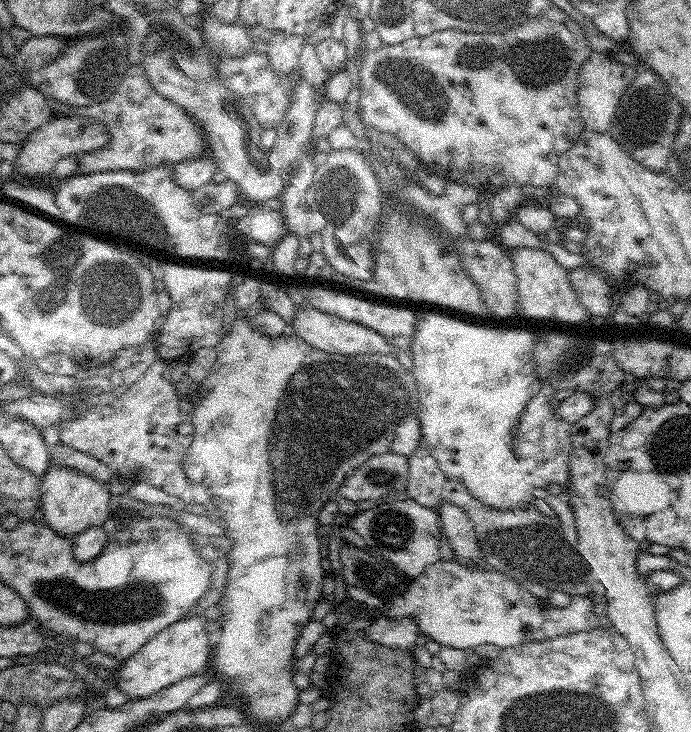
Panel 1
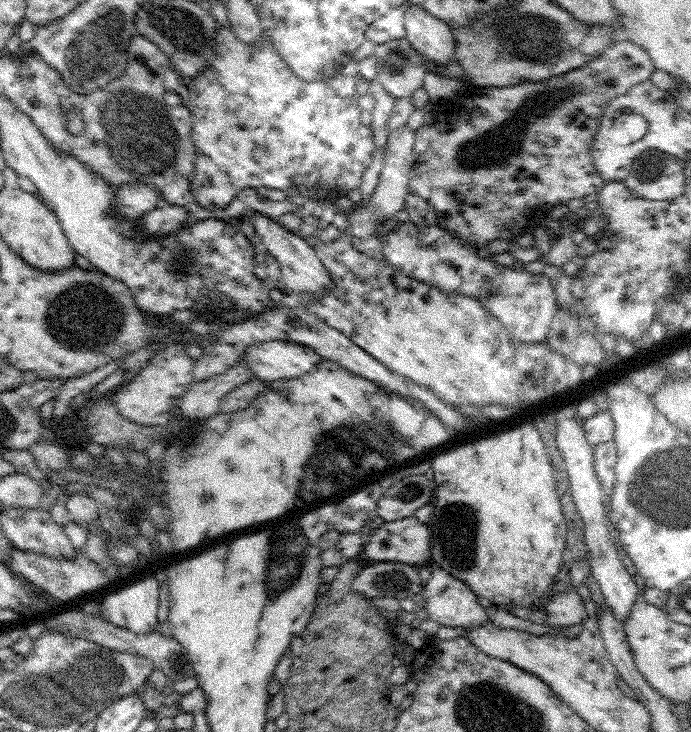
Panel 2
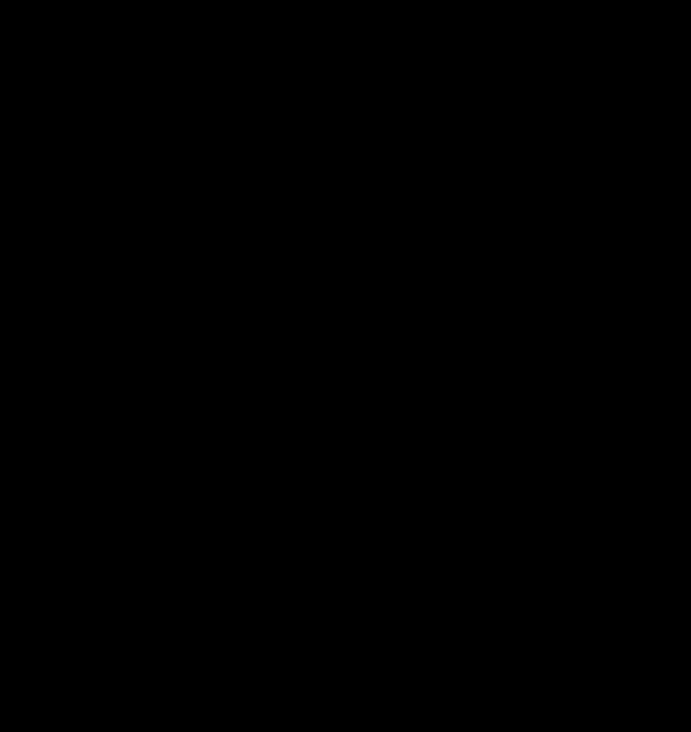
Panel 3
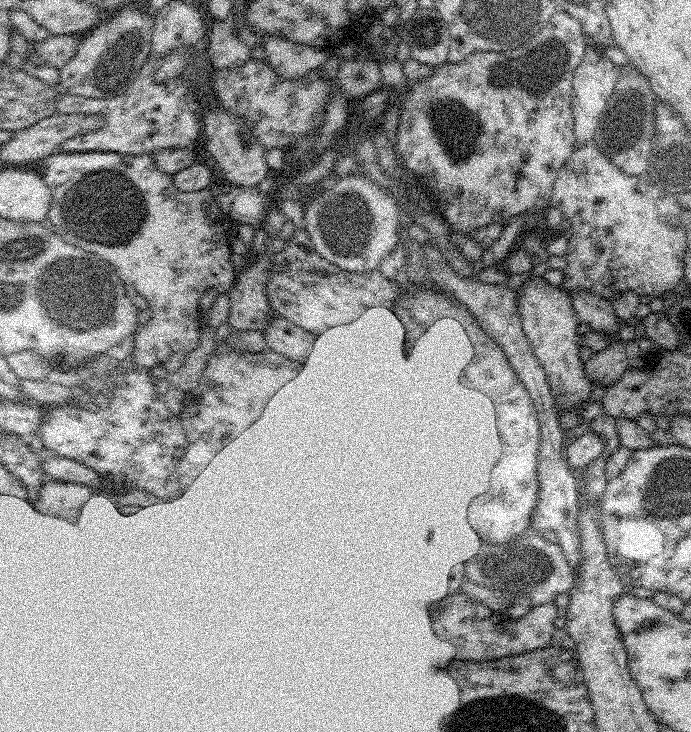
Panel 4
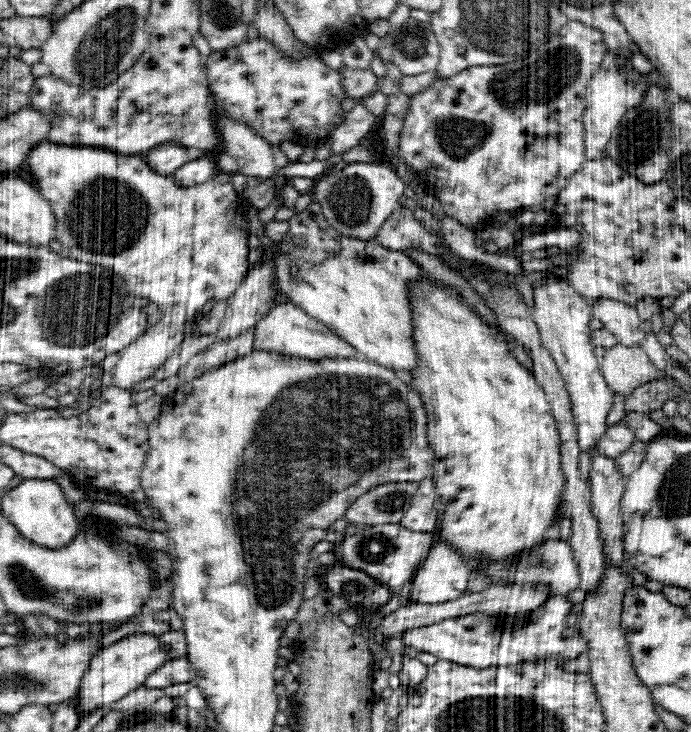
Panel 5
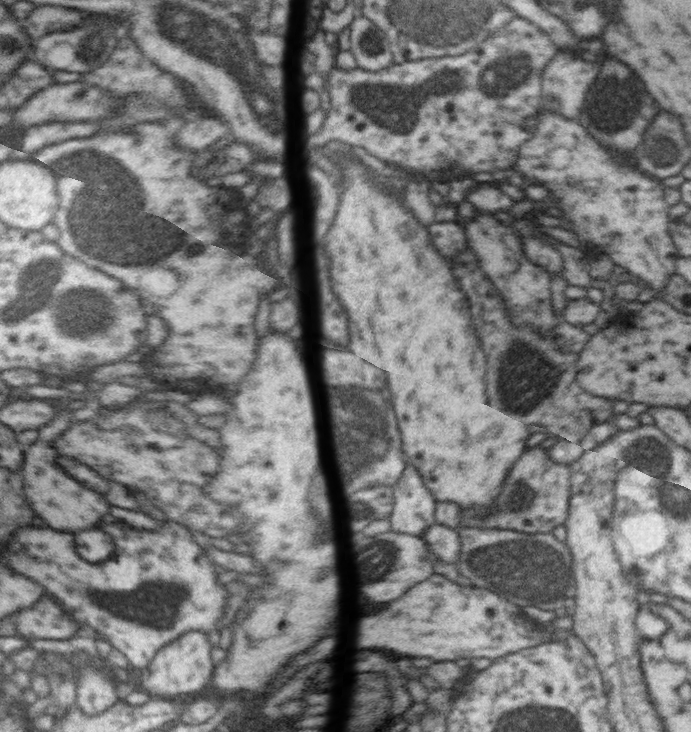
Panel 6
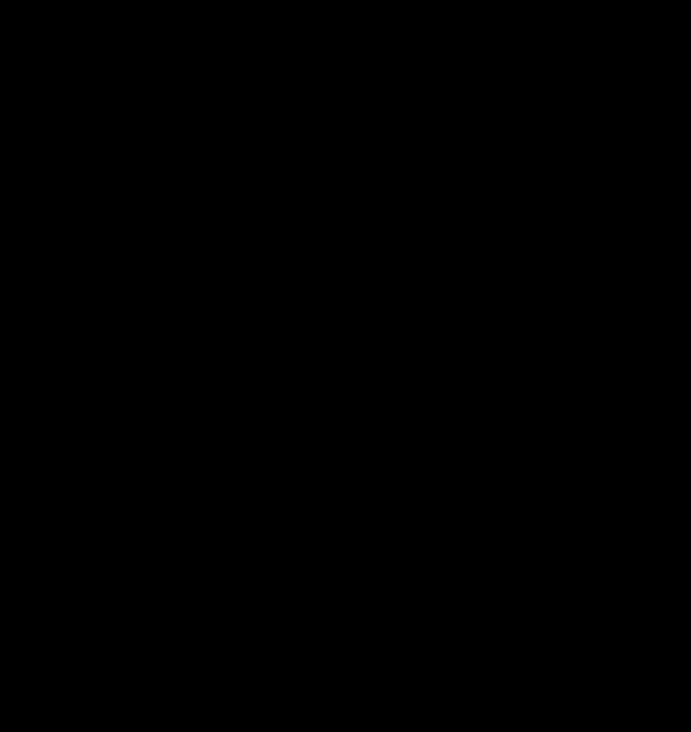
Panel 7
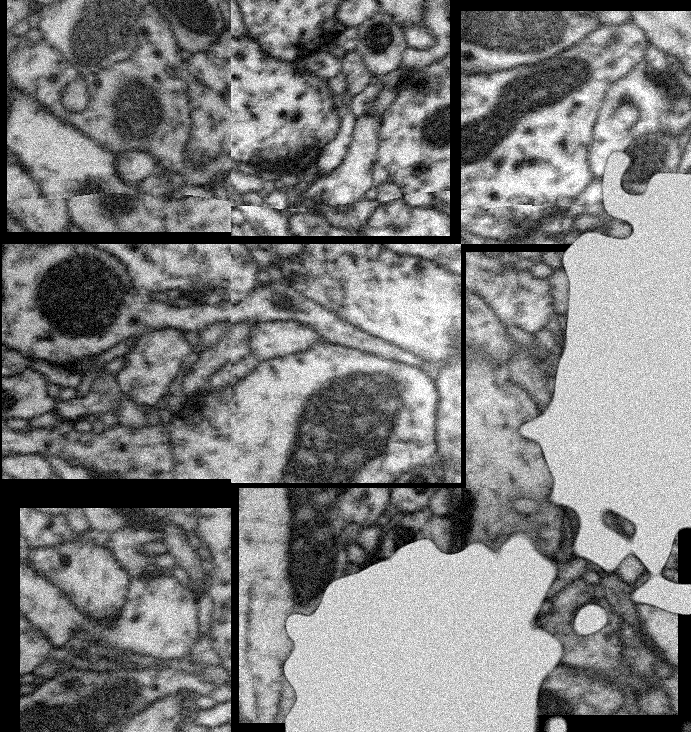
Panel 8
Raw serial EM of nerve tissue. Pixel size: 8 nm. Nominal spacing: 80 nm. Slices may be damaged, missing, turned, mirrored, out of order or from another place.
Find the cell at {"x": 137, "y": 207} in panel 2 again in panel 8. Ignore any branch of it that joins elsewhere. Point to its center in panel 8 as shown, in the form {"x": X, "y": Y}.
{"x": 131, "y": 166}

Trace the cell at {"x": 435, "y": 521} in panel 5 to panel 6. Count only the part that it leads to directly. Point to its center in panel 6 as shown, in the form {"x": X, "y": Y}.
{"x": 414, "y": 513}

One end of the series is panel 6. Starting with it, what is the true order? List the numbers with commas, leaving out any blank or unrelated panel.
6, 1, 4, 5, 8, 2

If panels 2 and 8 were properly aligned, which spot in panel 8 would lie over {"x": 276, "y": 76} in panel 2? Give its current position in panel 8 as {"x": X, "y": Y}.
{"x": 252, "y": 53}

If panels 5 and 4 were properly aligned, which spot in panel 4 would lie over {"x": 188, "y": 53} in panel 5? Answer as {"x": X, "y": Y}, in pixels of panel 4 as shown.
{"x": 193, "y": 71}

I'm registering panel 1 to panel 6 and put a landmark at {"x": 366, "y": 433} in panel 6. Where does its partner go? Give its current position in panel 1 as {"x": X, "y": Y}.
{"x": 375, "y": 397}

